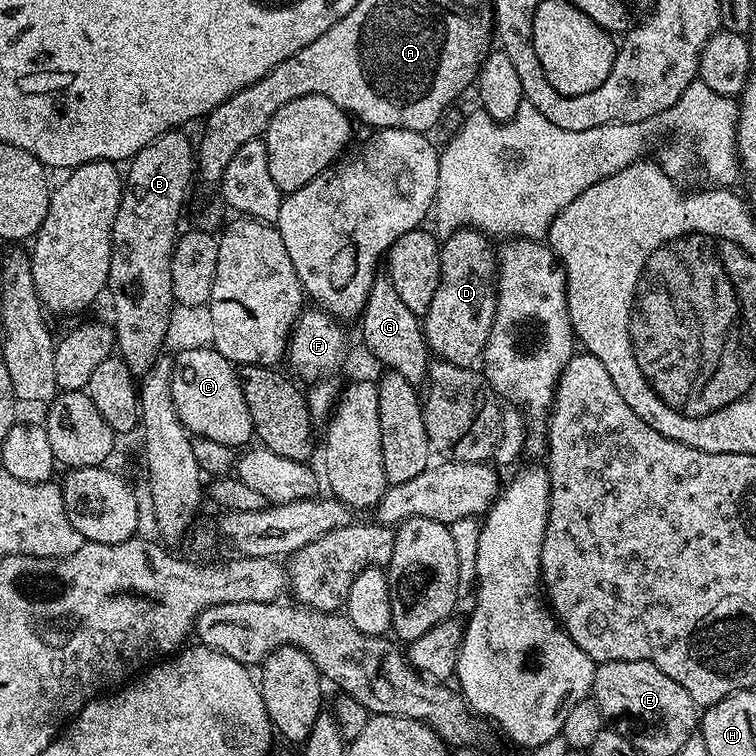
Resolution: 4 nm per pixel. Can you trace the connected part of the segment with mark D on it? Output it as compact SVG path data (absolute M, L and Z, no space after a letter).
M465 226L443 241L438 290L434 290L434 299L422 318L429 353L463 368L483 357L496 313L498 256L487 239L491 240L483 231Z

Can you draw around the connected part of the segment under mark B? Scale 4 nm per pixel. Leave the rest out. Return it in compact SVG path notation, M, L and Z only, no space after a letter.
M173 130L154 138L142 151L132 157L126 168L126 187L118 206L112 231L112 253L110 254L110 274L106 285L107 295L112 295L112 317L110 323L116 333L116 352L126 362L126 366L136 378L143 378L152 369L161 355L160 347L167 341L167 324L174 301L170 282L170 262L172 251L178 239L181 227L180 215L184 212L184 199L188 196L188 187L198 168L194 155L194 144L188 141L184 130Z

